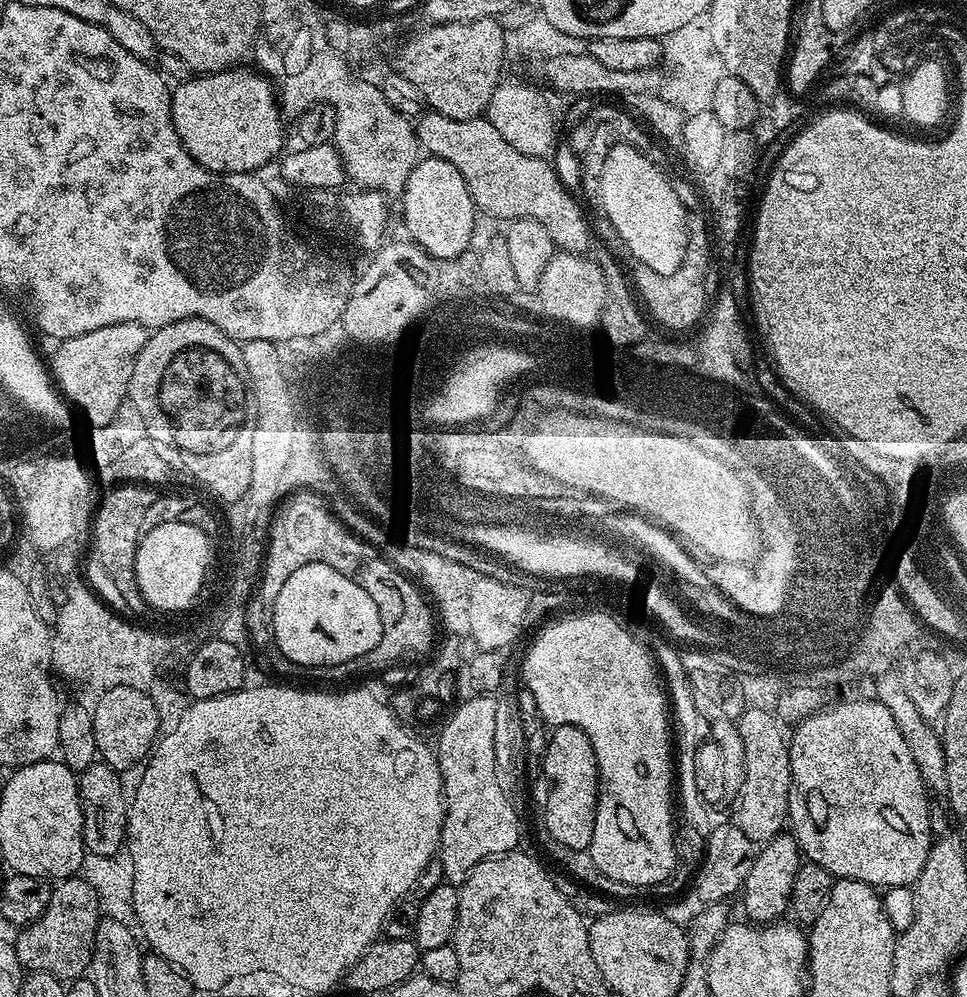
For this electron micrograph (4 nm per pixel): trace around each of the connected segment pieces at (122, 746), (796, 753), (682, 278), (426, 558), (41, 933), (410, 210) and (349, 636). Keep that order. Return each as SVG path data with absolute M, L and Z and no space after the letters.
M127 688L112 692L105 689L96 698L96 704L93 703L91 709L97 757L120 774L126 773L127 768L135 764L143 765L162 732L162 725L156 721L155 708L144 699L144 695L128 691Z
M849 698L844 708L837 708L834 712L824 713L814 720L809 720L800 732L797 733L796 742L788 741L788 753L790 754L790 766L792 767L792 781L790 782L790 802L788 803L788 824L790 835L796 839L800 847L803 859L809 864L822 866L834 878L842 880L857 880L866 882L877 890L890 888L907 888L915 885L916 880L922 874L926 865L927 856L931 852L934 835L931 830L929 793L925 791L922 778L919 776L918 766L910 746L898 725L894 722L893 715L886 713L876 701L868 702L861 698Z
M695 210L688 213L688 241L686 242L686 254L682 258L682 266L678 266L678 270L674 270L674 274L658 274L654 270L650 270L645 264L633 263L632 280L636 283L634 286L635 295L638 297L639 303L645 308L648 307L648 312L660 324L665 324L668 328L677 328L683 330L686 327L696 326L695 319L697 312L700 312L701 297L704 296L704 289L701 283L705 281L705 238L704 230L707 227L705 218L699 216Z
M397 544L386 554L389 561L397 569L416 581L425 590L435 606L439 623L441 620L445 629L444 632L447 635L463 636L464 638L477 640L476 632L473 632L472 629L471 617L473 589L476 588L476 583L490 579L489 576L484 576L484 574L480 574L480 572L476 572L468 566L457 564L447 560L447 558L438 556L438 554L433 554L433 552L418 550L418 548L402 544Z
M80 874L59 881L52 888L46 910L33 924L25 924L14 936L21 969L52 974L60 981L79 980L89 971L95 946L95 930L102 919L98 894Z
M425 155L416 161L404 187L403 200L407 239L428 252L437 262L459 261L459 256L472 244L472 231L476 228L478 217L476 203L470 198L470 190L462 174L458 174L450 162Z
M308 564L295 570L277 594L273 608L272 636L277 639L280 652L291 662L300 664L301 669L315 670L356 660L362 654L374 650L382 638L382 618L370 594L366 594L366 590L362 590L353 577L340 574L324 564Z

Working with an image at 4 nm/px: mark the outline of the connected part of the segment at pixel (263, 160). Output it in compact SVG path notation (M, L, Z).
M233 66L222 72L196 74L171 89L174 130L184 149L211 172L255 173L260 170L256 168L270 163L272 159L275 161L285 147L284 120L280 117L282 108L272 81L261 71L244 67Z

